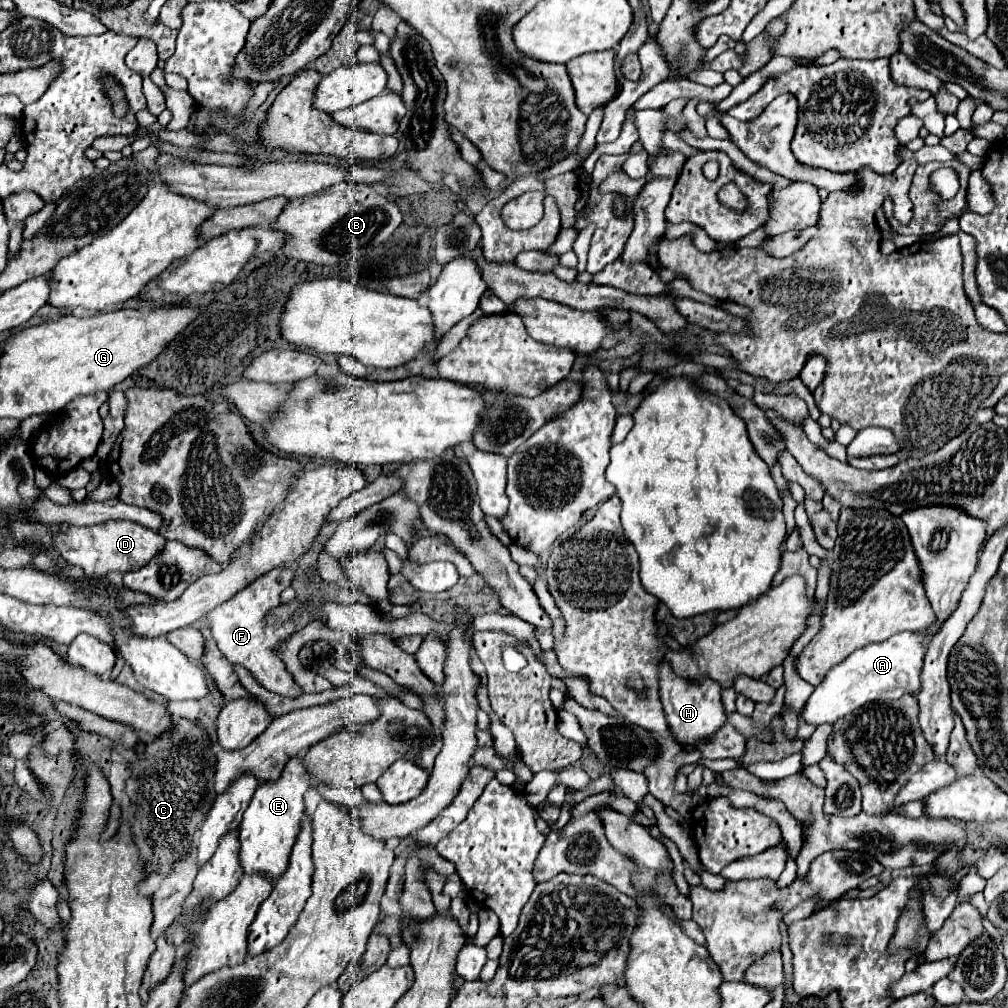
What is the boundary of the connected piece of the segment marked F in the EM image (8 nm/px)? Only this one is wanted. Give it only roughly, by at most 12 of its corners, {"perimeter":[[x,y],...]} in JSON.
{"perimeter":[[273,568],[205,616],[223,656],[267,690],[301,690],[273,650],[313,616],[263,624],[291,570]]}

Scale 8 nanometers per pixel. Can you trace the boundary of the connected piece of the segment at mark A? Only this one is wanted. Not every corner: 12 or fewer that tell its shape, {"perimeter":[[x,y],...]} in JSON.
{"perimeter":[[929,632],[837,664],[803,708],[813,726],[921,688]]}

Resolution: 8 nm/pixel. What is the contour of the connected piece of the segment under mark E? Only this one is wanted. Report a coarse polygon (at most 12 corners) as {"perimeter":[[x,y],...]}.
{"perimeter":[[293,756],[239,826],[245,874],[287,870],[311,774]]}

